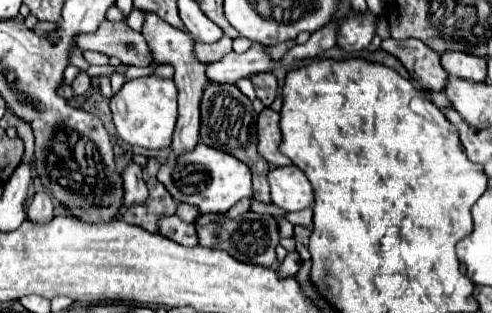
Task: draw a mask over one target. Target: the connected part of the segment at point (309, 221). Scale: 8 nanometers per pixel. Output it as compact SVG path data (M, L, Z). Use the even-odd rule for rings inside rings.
M305 208L301 212L289 212L289 214L285 214L285 220L289 220L291 224L299 224L299 226L311 228L313 226L313 210Z

